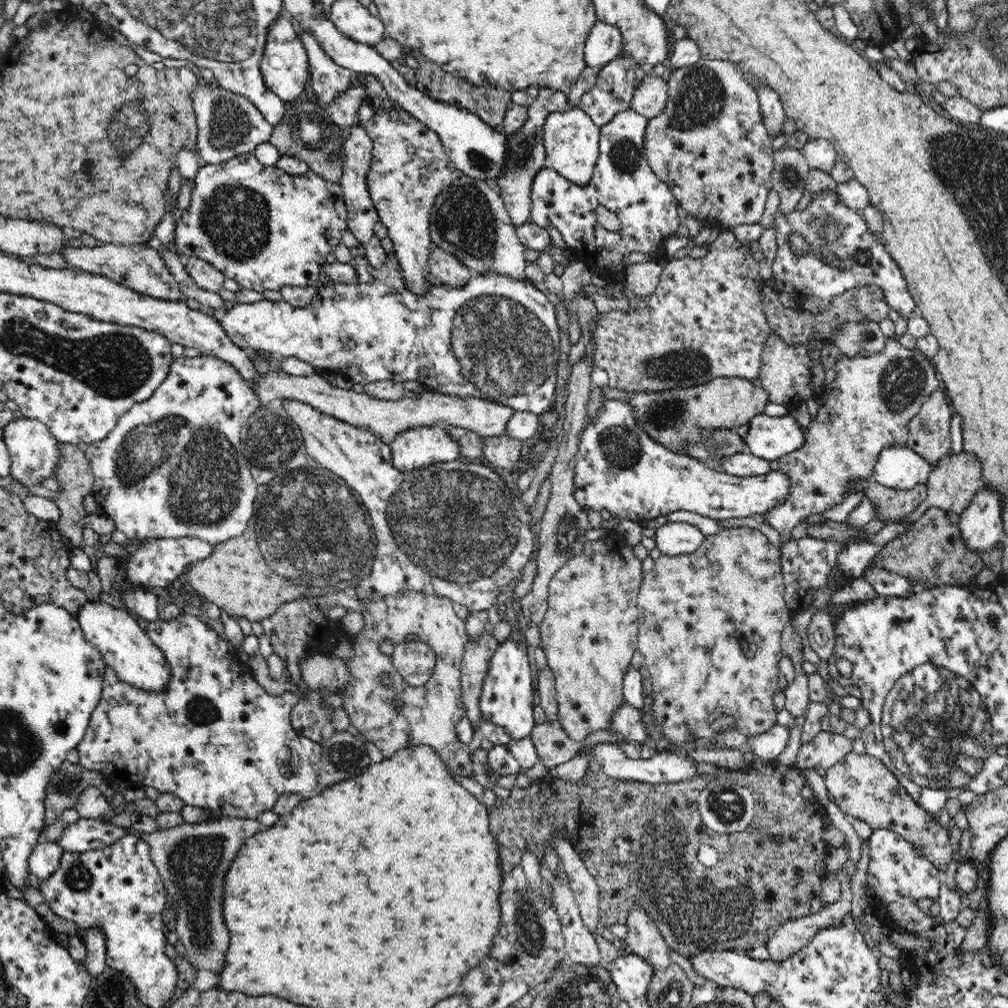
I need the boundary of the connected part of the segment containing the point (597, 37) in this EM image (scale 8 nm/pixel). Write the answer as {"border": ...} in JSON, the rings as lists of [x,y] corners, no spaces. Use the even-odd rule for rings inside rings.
{"border":[[[601,24],[592,30],[585,42],[585,64],[590,68],[613,61],[621,51],[622,35],[617,26]]]}

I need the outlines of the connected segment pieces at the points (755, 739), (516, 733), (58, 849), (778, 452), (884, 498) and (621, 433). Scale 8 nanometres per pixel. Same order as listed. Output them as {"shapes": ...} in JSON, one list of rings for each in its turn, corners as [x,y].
{"shapes":[[[[774,725],[764,734],[758,736],[747,736],[748,743],[752,749],[751,754],[763,758],[765,761],[775,760],[784,752],[788,744],[790,725]]],[[[505,640],[499,643],[492,660],[488,662],[489,672],[485,676],[480,698],[481,718],[506,729],[512,741],[531,737],[534,723],[534,698],[528,653],[524,641]]],[[[41,841],[30,853],[28,864],[29,872],[32,878],[37,876],[41,882],[56,872],[59,867],[60,858],[64,854],[63,848],[56,841]]],[[[762,413],[748,423],[744,439],[752,454],[772,461],[800,449],[804,440],[803,432],[790,414],[771,417]]],[[[871,479],[864,491],[877,510],[875,518],[887,523],[895,523],[906,514],[914,512],[927,497],[926,483],[916,484],[910,490],[902,490],[884,486]]],[[[616,399],[605,401],[597,415],[585,424],[575,461],[573,495],[580,506],[595,511],[604,508],[620,519],[638,523],[676,511],[700,513],[716,520],[763,515],[785,501],[791,485],[788,476],[779,471],[756,477],[736,477],[710,469],[696,458],[674,452],[650,438],[637,425],[635,410],[627,402]]]]}

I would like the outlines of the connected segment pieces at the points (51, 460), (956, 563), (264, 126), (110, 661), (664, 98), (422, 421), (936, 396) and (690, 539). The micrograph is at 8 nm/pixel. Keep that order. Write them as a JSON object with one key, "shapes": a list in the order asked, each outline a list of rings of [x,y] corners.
{"shapes":[[[[22,417],[5,425],[4,443],[10,453],[11,477],[23,486],[38,486],[43,479],[55,476],[58,460],[60,460],[60,447],[56,438],[43,422],[34,418]]],[[[929,508],[920,519],[912,523],[910,530],[886,542],[871,560],[870,565],[882,566],[908,580],[924,581],[928,585],[961,585],[970,582],[983,568],[985,555],[972,552],[963,545],[959,531],[960,515],[947,510]]],[[[196,84],[192,92],[194,113],[196,113],[196,153],[200,155],[202,164],[218,165],[238,156],[238,154],[254,153],[254,149],[262,142],[268,142],[274,127],[264,115],[242,95],[228,92],[218,84]]],[[[88,600],[75,617],[86,640],[100,651],[104,664],[112,667],[121,682],[145,692],[166,692],[170,682],[170,668],[166,657],[151,641],[147,631],[126,610],[108,603]]],[[[649,72],[643,82],[637,84],[632,94],[631,108],[646,118],[654,118],[662,114],[668,102],[668,83],[662,77],[654,76]]],[[[268,371],[257,378],[251,386],[264,406],[270,400],[297,400],[312,408],[367,430],[382,442],[390,444],[398,434],[420,426],[459,426],[483,437],[495,437],[505,433],[507,422],[514,414],[513,408],[474,396],[450,396],[426,389],[418,399],[402,397],[398,400],[382,400],[368,393],[358,393],[352,389],[332,387],[321,374],[312,376],[292,376],[284,371]]],[[[944,388],[936,390],[908,422],[907,447],[918,456],[935,464],[950,450],[951,403]]],[[[670,522],[656,529],[656,546],[662,555],[690,554],[704,542],[703,532],[688,522]]]]}

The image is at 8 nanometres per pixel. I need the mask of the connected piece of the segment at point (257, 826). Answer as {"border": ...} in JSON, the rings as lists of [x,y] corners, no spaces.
{"border":[[[223,817],[209,823],[184,822],[174,828],[140,833],[150,847],[150,858],[160,873],[171,904],[163,916],[164,935],[177,932],[184,947],[183,956],[196,970],[205,968],[219,974],[224,966],[230,944],[230,934],[222,918],[224,879],[240,847],[264,828],[256,819]]]}

